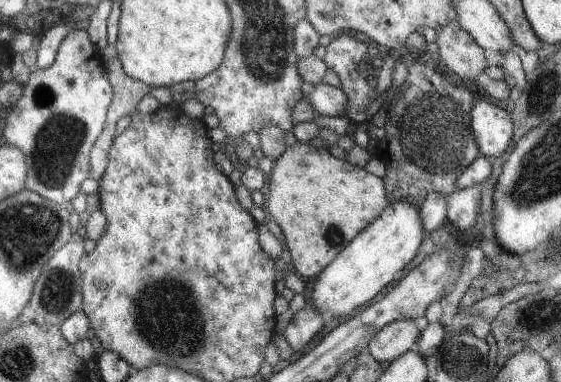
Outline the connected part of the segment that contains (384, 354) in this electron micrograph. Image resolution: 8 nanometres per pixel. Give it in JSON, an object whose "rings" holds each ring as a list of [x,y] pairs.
{"rings":[[[413,320],[392,321],[373,336],[367,350],[378,362],[391,363],[414,345],[419,334]]]}

